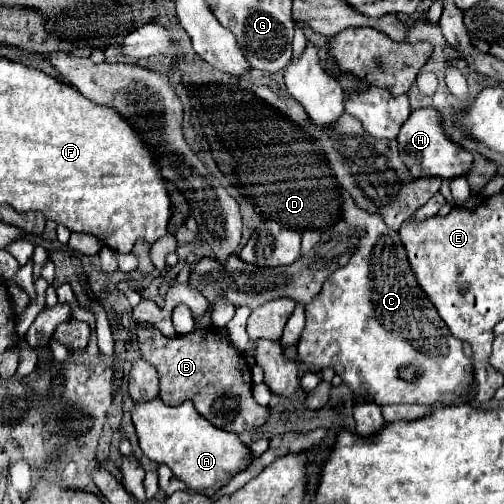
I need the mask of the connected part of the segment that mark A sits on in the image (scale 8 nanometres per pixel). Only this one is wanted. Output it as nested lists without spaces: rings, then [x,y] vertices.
[[[160,395],[150,401],[140,401],[132,409],[132,423],[144,455],[156,463],[166,463],[172,473],[190,489],[210,487],[218,481],[228,481],[236,473],[250,467],[254,457],[236,433],[216,429],[204,419],[190,401],[176,407],[166,405]]]

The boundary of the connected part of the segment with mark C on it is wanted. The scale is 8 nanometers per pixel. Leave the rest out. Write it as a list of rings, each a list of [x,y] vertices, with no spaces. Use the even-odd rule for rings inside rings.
[[[342,191],[342,217],[350,227],[360,231],[360,243],[352,259],[336,269],[324,283],[320,295],[306,305],[306,325],[298,343],[300,361],[314,371],[334,367],[348,383],[352,395],[368,397],[382,407],[400,403],[468,403],[470,397],[476,395],[476,379],[472,377],[474,363],[464,355],[462,341],[452,337],[446,323],[416,283],[398,233],[386,227],[382,215],[360,209],[346,191]]]

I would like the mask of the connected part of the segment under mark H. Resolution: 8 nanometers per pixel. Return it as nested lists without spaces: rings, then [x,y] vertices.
[[[416,109],[410,113],[408,121],[402,125],[398,137],[400,147],[400,159],[408,167],[412,179],[420,177],[440,177],[440,179],[456,179],[464,177],[466,171],[470,171],[472,165],[472,153],[454,145],[442,129],[440,117],[434,109]]]

